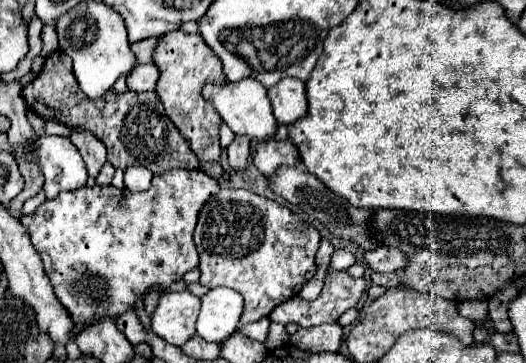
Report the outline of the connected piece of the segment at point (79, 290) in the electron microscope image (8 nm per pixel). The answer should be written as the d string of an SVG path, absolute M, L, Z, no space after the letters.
M177 168L177 170L167 170L167 172L161 172L159 176L153 176L151 180L151 188L149 190L143 190L143 192L129 192L129 190L119 190L119 188L113 188L113 186L93 186L93 188L83 188L83 190L75 190L75 192L63 192L59 194L59 198L53 198L53 200L45 200L33 214L27 214L27 216L21 216L21 224L25 226L35 250L39 252L41 260L43 260L43 266L45 266L45 274L49 276L51 280L51 286L53 286L53 292L57 296L57 300L65 306L65 310L69 312L71 320L75 324L91 324L95 318L117 318L121 312L133 308L137 296L145 294L147 290L151 290L153 286L163 286L163 288L169 288L173 282L179 282L183 278L185 272L197 268L197 248L195 248L195 242L193 242L193 230L195 230L195 224L197 224L197 216L199 216L199 210L203 208L203 204L215 196L219 192L219 182L209 178L205 172L201 170L183 170L183 168Z

